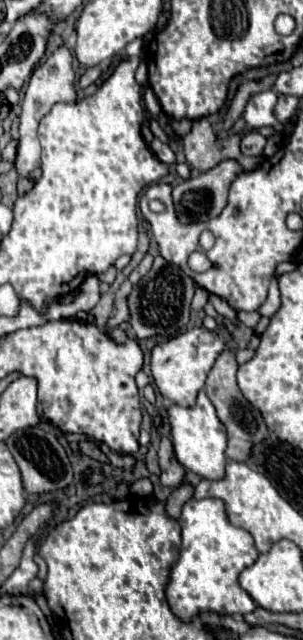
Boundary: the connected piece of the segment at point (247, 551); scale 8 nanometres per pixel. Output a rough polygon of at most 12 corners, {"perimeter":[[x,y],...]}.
{"perimeter":[[190,499],[166,587],[174,615],[246,615],[258,559],[220,499]]}

